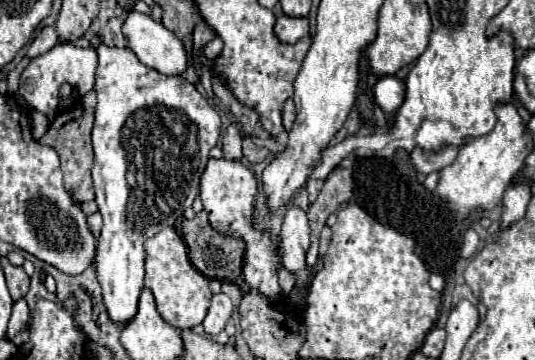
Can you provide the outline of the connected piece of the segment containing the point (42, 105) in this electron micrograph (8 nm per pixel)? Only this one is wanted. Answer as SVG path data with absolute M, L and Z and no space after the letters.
M58 43L48 53L34 57L30 65L20 75L20 89L18 93L26 99L30 107L36 111L42 111L48 119L54 117L54 111L58 107L58 89L62 83L70 83L78 89L80 95L88 93L94 85L94 71L98 65L98 57L94 49L78 49L72 43Z

